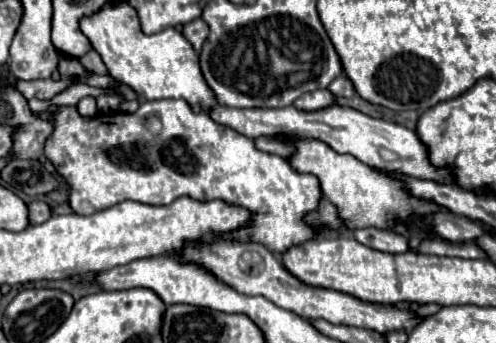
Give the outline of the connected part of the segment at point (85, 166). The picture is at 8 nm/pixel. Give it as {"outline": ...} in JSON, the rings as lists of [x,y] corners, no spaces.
{"outline":[[[145,100],[133,114],[115,112],[113,124],[111,116],[107,114],[81,116],[77,106],[61,106],[49,116],[49,122],[55,126],[55,130],[51,132],[51,138],[47,138],[43,154],[53,162],[59,176],[65,178],[69,206],[75,214],[93,214],[123,200],[171,204],[179,196],[189,196],[199,202],[207,198],[205,202],[223,200],[231,206],[247,208],[251,212],[249,226],[235,230],[235,234],[227,234],[227,238],[237,242],[257,242],[275,254],[283,254],[291,246],[301,246],[321,232],[313,224],[305,222],[305,216],[315,212],[323,198],[319,180],[313,174],[295,172],[287,160],[277,154],[257,150],[251,138],[231,130],[229,126],[213,122],[209,114],[193,114],[191,106],[183,100]]]}

